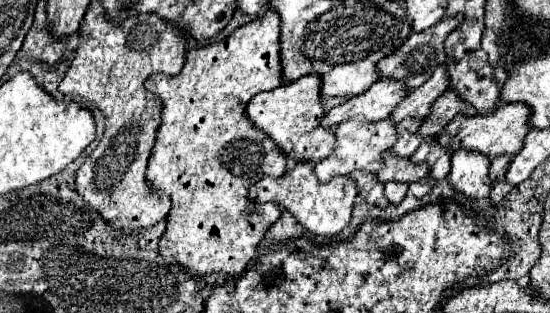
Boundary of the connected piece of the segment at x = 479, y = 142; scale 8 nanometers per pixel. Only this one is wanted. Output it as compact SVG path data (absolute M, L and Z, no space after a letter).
M507 103L507 105L499 105L489 115L475 115L475 117L457 115L457 119L453 119L453 123L449 123L443 129L439 143L451 151L463 147L469 151L481 151L489 157L497 157L503 153L517 155L527 133L529 133L529 107L525 107L525 103Z

